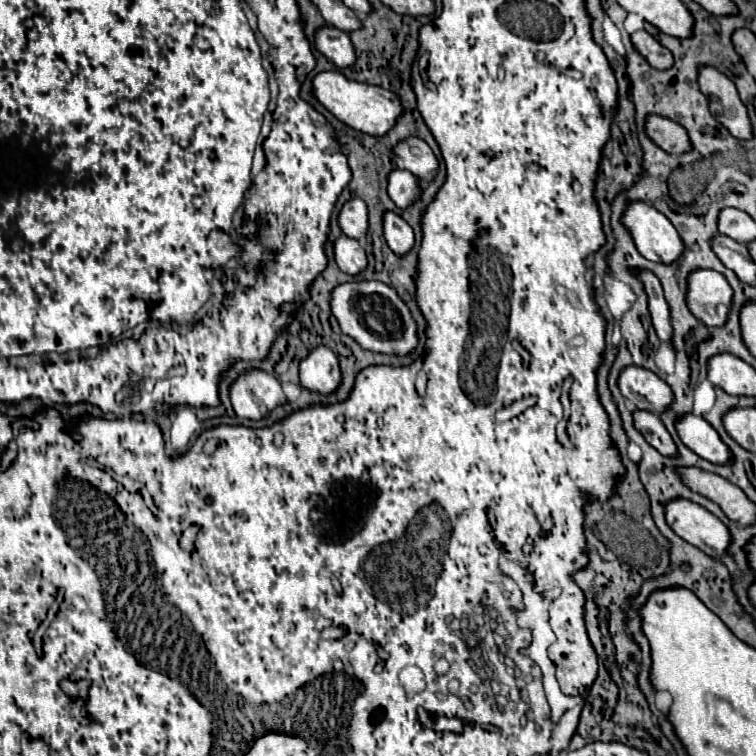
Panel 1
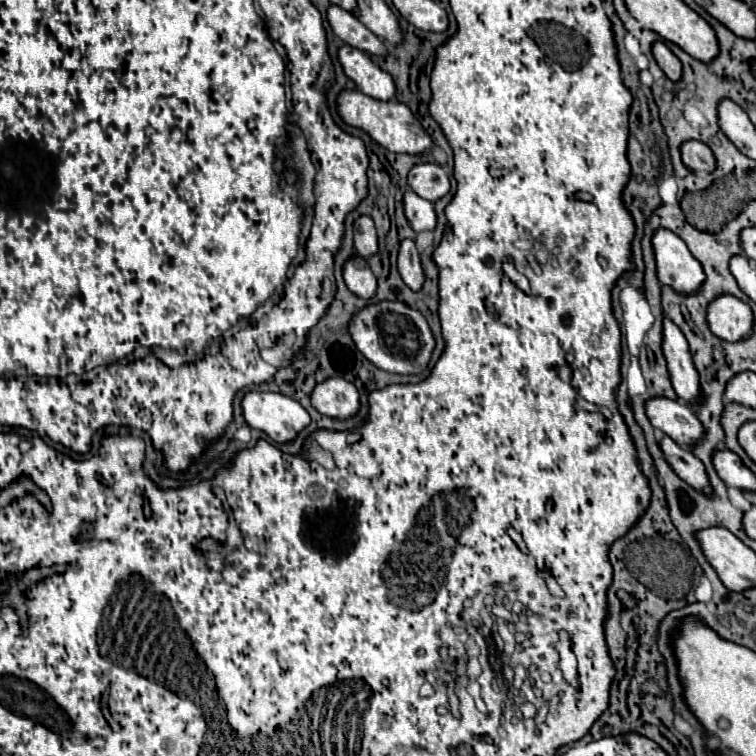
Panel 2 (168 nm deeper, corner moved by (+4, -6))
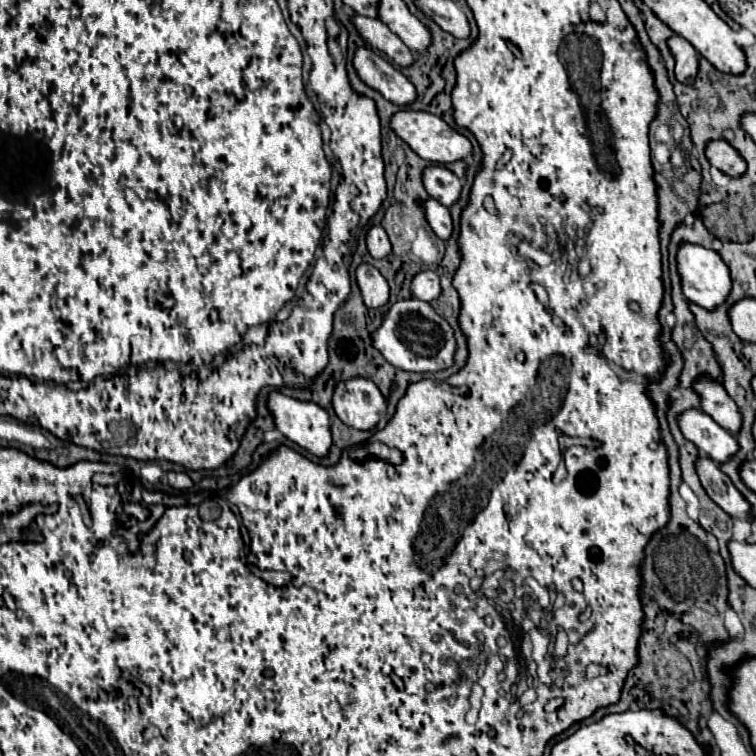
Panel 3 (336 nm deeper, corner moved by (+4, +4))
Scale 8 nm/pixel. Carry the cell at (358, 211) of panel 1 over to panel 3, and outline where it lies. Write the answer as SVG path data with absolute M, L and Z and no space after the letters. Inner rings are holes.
M373 226L367 234L367 250L373 258L385 258L391 254L391 242L381 226Z

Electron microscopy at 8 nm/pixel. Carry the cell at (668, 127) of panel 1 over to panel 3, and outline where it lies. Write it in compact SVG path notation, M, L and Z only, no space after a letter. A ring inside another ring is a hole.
M713 140L707 144L707 158L709 162L719 168L721 172L737 178L747 172L747 162L741 158L741 154L725 140Z

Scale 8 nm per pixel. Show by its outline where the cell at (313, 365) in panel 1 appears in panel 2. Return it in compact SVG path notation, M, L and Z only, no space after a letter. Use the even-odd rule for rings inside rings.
M327 378L315 384L311 404L331 418L349 418L359 410L359 392L345 378Z

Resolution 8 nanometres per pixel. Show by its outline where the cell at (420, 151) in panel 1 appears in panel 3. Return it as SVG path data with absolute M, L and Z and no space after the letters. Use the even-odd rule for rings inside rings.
M429 166L423 172L423 184L429 196L447 208L461 196L461 180L445 166Z

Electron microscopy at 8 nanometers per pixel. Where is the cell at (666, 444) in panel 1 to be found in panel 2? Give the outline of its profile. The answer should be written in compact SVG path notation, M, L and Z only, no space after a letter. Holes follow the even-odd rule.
M663 436L659 446L661 446L661 452L663 452L665 460L669 462L669 466L673 468L673 472L679 478L683 478L689 486L693 486L693 488L697 488L705 494L711 492L703 464L687 448L677 446L669 436Z

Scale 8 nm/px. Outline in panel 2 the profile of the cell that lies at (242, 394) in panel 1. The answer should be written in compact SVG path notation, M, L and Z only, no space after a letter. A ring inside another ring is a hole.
M247 392L241 408L245 422L263 430L275 442L293 440L311 420L299 402L275 392Z

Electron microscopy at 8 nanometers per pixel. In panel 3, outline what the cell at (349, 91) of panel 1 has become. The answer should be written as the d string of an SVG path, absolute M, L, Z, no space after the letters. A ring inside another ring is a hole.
M399 110L391 118L391 128L399 138L403 138L423 160L433 164L451 164L463 160L473 154L473 146L467 136L453 130L443 118L429 114L429 112L415 112L415 110Z

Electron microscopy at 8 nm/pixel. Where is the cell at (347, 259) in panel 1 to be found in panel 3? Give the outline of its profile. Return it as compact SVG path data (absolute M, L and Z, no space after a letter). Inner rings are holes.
M361 264L357 268L357 284L361 288L367 308L381 308L389 302L389 284L377 268Z

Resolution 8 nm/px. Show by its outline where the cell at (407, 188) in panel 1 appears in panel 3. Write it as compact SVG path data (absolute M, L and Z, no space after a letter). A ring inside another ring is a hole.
M427 200L423 202L425 210L427 210L427 220L433 228L433 232L441 238L441 240L449 240L453 234L453 222L451 222L451 214L449 208L437 204L437 200Z

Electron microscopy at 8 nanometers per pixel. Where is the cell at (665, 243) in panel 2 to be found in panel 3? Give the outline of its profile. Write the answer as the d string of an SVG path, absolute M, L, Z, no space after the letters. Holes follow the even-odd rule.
M683 244L677 254L677 266L679 266L679 274L681 274L683 294L687 300L691 300L693 304L697 304L705 310L715 310L717 306L721 306L727 300L727 296L731 292L731 276L729 276L727 264L715 250L695 246L695 244Z

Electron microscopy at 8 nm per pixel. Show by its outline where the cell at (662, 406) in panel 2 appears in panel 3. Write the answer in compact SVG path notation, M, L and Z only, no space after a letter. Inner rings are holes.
M687 410L679 416L681 432L715 464L729 462L739 452L739 442L733 434L723 430L715 420L701 410Z

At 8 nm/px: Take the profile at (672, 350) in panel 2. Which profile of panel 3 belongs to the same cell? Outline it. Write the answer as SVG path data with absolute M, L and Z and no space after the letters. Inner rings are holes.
M701 376L695 380L695 390L701 396L701 410L709 414L719 426L729 430L731 434L737 434L743 424L741 410L737 404L727 396L725 388L715 382L709 376Z

